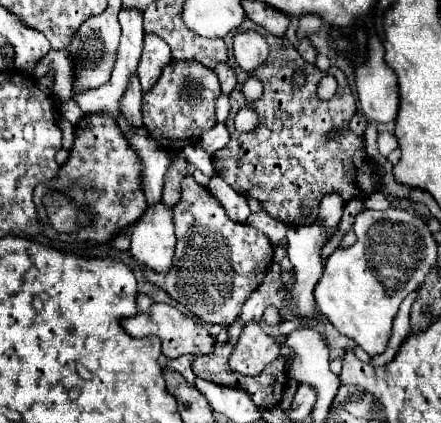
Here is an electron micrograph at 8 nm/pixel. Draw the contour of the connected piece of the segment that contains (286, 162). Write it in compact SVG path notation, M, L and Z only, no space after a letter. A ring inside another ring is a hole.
M249 18L237 30L259 32L263 38L267 38L271 52L269 58L257 70L245 72L239 68L233 56L235 32L229 32L225 36L225 44L229 48L229 64L235 66L237 74L237 88L229 94L231 114L225 120L231 132L231 142L229 146L213 154L213 166L217 174L239 194L261 200L265 212L269 212L271 216L289 226L301 226L311 222L309 218L317 216L319 202L327 192L337 190L343 196L343 200L351 200L355 196L367 198L373 192L373 186L379 184L379 176L363 150L361 138L355 136L355 132L351 132L349 128L349 120L357 112L357 104L347 86L345 74L339 70L339 92L335 92L331 100L321 102L315 96L315 88L325 72L321 72L315 64L305 62L287 36L273 36L255 22L251 22ZM297 68L303 68L307 72L307 84L301 90L293 90L291 86L291 76ZM249 76L257 76L265 84L265 92L261 100L251 104L259 116L259 126L253 132L239 134L239 130L235 130L233 120L237 110L241 110L247 104L241 94L241 84ZM331 132L335 132L333 138L329 138ZM357 170L359 170L359 182L357 182ZM305 208L309 208L309 216L303 214Z

